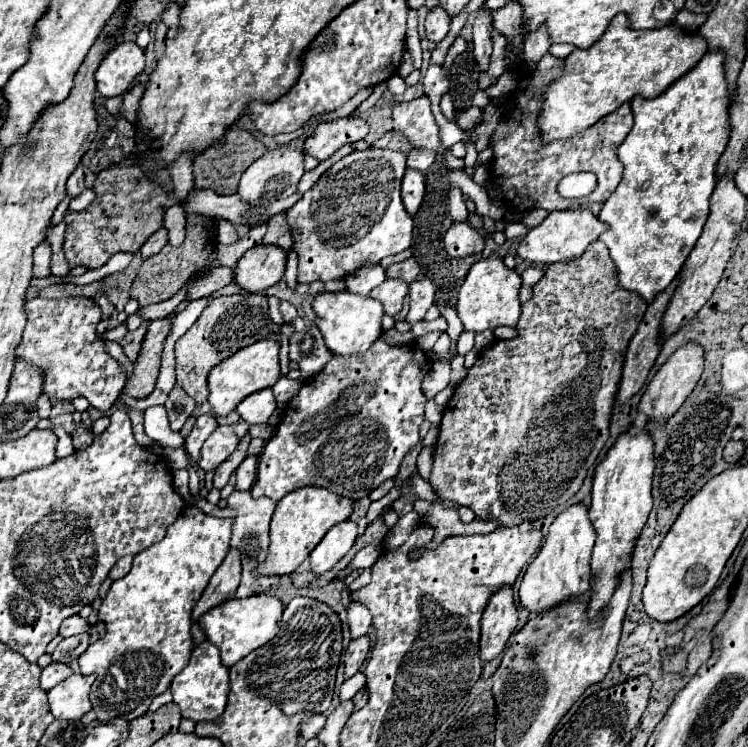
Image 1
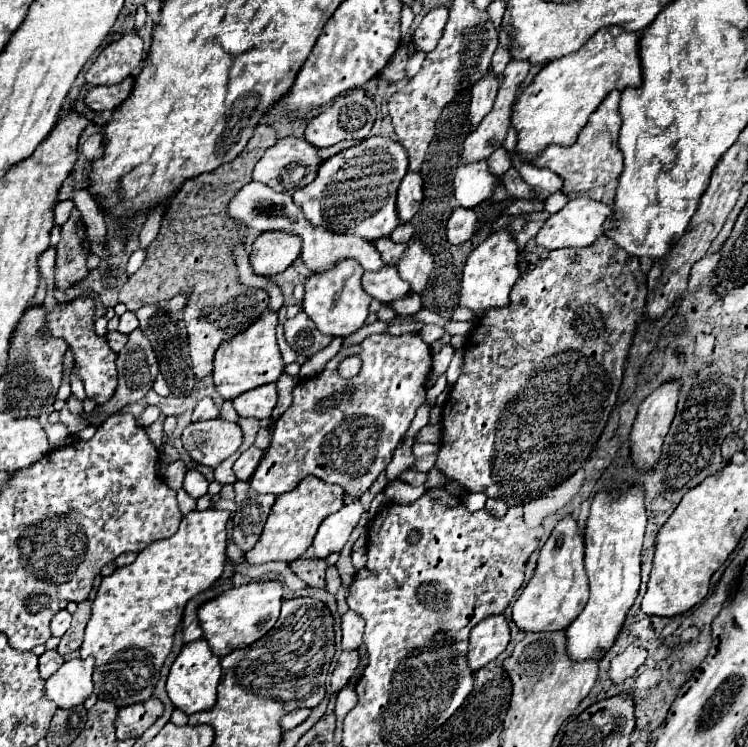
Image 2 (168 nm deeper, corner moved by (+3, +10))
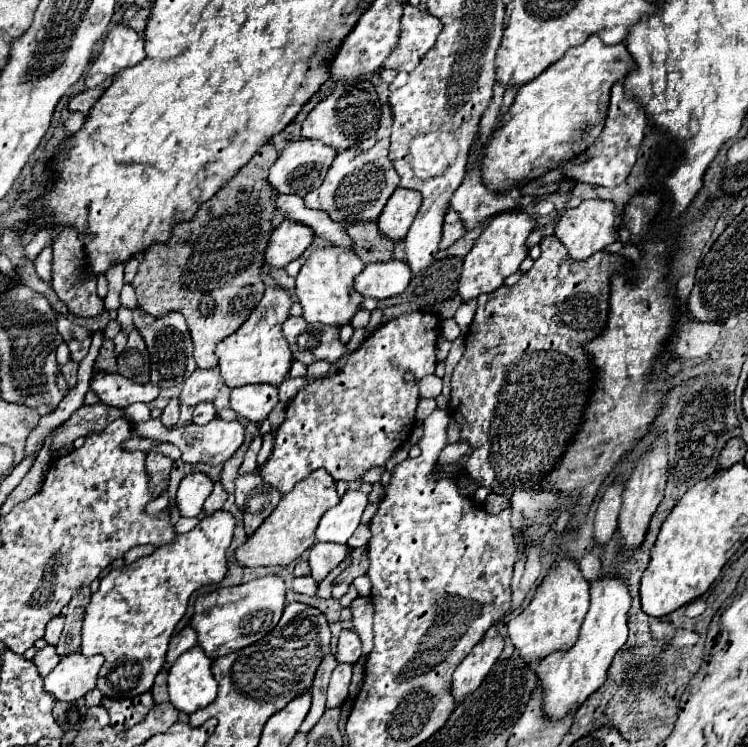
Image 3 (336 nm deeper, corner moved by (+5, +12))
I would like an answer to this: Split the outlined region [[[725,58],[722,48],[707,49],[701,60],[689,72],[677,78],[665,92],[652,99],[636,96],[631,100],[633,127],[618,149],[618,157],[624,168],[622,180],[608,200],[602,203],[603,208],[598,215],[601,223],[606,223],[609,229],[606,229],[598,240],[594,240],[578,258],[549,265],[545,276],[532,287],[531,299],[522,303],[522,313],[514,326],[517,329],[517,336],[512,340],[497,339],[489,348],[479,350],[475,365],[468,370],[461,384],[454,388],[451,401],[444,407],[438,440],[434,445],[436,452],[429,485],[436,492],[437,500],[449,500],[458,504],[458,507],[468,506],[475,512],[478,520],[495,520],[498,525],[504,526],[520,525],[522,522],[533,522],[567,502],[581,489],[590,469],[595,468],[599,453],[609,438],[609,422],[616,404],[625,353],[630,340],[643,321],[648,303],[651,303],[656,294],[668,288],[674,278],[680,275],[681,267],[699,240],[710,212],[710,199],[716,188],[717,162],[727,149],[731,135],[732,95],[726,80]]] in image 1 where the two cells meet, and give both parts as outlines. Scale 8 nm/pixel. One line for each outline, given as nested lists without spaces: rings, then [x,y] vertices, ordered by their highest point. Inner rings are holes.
[[[722,48],[716,50],[707,49],[703,57],[701,57],[701,60],[699,60],[689,72],[685,72],[683,76],[677,78],[665,92],[652,99],[636,96],[630,103],[634,116],[633,127],[623,143],[619,145],[618,149],[618,157],[622,168],[624,168],[623,176],[621,183],[615,188],[613,194],[609,196],[605,203],[602,203],[603,208],[601,208],[601,212],[599,212],[598,219],[601,220],[601,223],[606,223],[609,229],[606,229],[599,240],[605,243],[611,259],[613,259],[618,273],[618,284],[630,292],[637,293],[637,295],[640,295],[647,303],[651,303],[656,294],[668,288],[668,286],[673,283],[674,278],[680,275],[681,267],[685,261],[687,261],[687,257],[691,251],[693,251],[697,240],[699,240],[710,212],[710,199],[713,195],[714,188],[716,188],[715,173],[717,162],[719,162],[721,155],[723,155],[723,152],[727,149],[731,135],[730,105],[732,103],[732,95],[726,80],[725,58],[726,56]]]
[[[594,240],[585,252],[576,259],[549,265],[545,276],[532,287],[531,299],[522,303],[522,313],[515,324],[517,336],[512,340],[495,340],[489,348],[477,352],[475,365],[468,370],[465,379],[454,388],[449,404],[443,410],[439,435],[435,447],[434,464],[430,487],[436,492],[437,500],[449,500],[460,506],[468,506],[478,520],[495,520],[498,525],[513,526],[522,522],[533,522],[553,512],[557,506],[567,502],[581,489],[583,480],[596,461],[609,438],[609,422],[621,383],[625,353],[635,335],[648,307],[645,299],[618,284],[618,273],[608,248],[601,240]]]

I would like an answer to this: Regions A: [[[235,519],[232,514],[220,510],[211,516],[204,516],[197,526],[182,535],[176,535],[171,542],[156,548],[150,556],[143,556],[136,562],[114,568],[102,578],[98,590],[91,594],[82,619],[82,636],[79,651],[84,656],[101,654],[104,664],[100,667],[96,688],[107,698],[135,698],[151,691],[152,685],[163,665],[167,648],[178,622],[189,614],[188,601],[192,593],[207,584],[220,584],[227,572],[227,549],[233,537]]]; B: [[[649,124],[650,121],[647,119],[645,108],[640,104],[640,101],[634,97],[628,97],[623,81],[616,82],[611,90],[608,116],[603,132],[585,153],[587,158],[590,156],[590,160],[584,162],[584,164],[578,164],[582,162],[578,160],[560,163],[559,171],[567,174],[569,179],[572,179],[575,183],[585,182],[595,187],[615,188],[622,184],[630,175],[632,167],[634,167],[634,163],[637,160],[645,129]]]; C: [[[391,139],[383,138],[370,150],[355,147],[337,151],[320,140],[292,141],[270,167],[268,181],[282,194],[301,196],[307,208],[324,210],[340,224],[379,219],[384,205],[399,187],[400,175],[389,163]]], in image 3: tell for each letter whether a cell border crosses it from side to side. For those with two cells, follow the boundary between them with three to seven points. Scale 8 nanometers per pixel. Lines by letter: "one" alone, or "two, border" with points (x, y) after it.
A: one
B: one
C: two, border (337, 151), (323, 181), (303, 199)

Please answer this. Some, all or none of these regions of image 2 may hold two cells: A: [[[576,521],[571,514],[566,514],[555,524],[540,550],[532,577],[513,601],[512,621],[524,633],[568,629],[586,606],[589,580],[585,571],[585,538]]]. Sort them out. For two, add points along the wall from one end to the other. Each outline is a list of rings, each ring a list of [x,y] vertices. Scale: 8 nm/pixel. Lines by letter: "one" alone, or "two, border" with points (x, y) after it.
A: one

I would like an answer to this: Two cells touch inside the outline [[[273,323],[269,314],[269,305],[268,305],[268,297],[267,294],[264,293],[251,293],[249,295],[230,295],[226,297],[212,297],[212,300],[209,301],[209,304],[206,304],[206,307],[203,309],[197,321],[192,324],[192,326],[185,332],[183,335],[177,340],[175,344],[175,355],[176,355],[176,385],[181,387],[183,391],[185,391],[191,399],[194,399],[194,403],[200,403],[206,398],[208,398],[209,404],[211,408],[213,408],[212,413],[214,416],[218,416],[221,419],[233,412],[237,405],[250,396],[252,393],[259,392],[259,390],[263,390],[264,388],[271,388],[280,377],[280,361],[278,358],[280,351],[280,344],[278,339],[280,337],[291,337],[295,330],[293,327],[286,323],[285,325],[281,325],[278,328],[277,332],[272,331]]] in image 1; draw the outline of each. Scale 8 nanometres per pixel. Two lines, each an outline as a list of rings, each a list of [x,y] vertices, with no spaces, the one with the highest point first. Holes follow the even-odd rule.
[[[251,293],[212,297],[197,321],[175,344],[176,385],[194,399],[195,404],[202,402],[208,398],[209,394],[209,371],[217,367],[222,360],[259,340],[267,338],[278,340],[280,337],[291,337],[295,332],[289,323],[281,325],[277,332],[272,331],[272,325],[267,294]]]
[[[267,338],[238,350],[217,364],[217,367],[213,367],[208,374],[208,401],[213,408],[213,415],[224,419],[247,396],[264,388],[271,388],[280,377],[279,351],[278,340]]]

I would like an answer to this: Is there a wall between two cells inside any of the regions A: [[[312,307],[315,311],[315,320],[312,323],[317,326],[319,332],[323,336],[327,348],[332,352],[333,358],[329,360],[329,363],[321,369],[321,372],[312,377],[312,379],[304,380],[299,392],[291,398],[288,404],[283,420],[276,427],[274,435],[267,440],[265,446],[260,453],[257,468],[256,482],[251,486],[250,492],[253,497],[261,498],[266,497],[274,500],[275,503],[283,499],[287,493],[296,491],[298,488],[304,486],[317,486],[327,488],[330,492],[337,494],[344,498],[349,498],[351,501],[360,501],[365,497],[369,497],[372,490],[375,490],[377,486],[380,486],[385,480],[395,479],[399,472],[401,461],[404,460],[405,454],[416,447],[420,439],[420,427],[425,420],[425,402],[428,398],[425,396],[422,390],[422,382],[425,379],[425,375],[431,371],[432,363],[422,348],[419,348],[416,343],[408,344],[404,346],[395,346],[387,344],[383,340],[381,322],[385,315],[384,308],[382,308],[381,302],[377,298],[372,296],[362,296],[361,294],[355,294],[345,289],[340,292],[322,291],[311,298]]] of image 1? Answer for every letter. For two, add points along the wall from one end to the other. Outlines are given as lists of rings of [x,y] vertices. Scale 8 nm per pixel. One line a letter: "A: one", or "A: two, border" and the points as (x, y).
A: two, border (381, 337), (366, 351), (359, 354), (334, 355)

